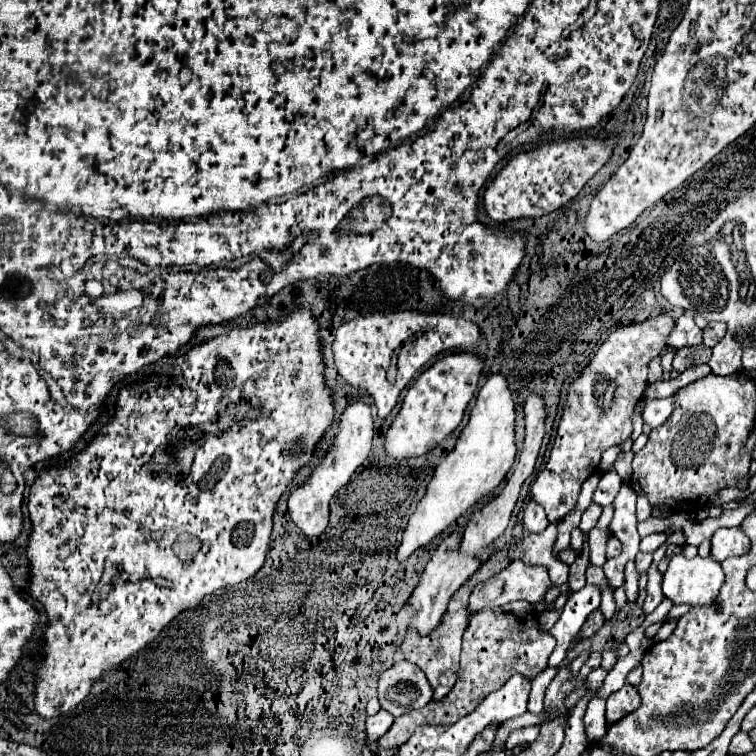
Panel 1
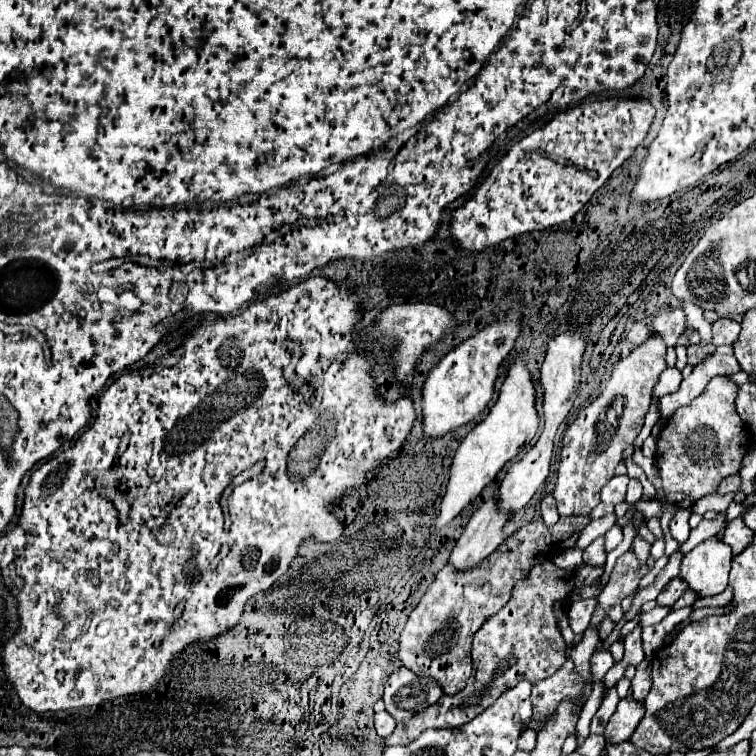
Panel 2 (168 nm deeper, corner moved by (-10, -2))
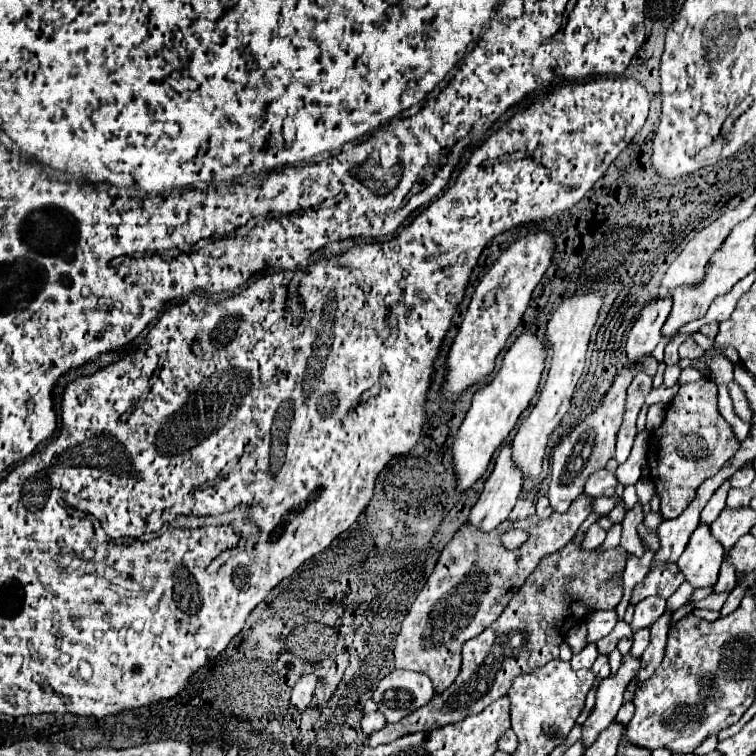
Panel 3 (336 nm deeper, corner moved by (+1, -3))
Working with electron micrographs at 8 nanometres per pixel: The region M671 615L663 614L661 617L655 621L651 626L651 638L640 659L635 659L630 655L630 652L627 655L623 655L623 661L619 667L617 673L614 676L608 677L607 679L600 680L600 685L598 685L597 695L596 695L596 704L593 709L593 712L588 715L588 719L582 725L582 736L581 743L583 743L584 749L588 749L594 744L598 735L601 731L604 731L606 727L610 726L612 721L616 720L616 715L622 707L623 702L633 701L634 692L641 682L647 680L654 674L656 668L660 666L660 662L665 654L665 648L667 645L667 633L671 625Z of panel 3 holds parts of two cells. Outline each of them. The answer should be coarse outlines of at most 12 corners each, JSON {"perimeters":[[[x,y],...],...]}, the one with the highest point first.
{"perimeters":[[[671,615],[651,626],[641,669],[628,684],[623,702],[633,701],[641,682],[654,674],[665,654]],[[630,652],[600,680],[593,712],[581,727],[584,749],[616,720],[624,692],[641,669]]]}

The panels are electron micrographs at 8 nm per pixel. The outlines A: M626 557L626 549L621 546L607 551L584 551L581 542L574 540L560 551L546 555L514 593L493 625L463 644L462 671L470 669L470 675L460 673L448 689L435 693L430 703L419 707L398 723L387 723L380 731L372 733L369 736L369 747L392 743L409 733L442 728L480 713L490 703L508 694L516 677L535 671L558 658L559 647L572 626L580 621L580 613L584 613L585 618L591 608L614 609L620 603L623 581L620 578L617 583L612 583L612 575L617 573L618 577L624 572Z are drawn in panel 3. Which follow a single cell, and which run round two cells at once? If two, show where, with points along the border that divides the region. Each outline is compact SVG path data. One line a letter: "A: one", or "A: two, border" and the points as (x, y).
A: one

